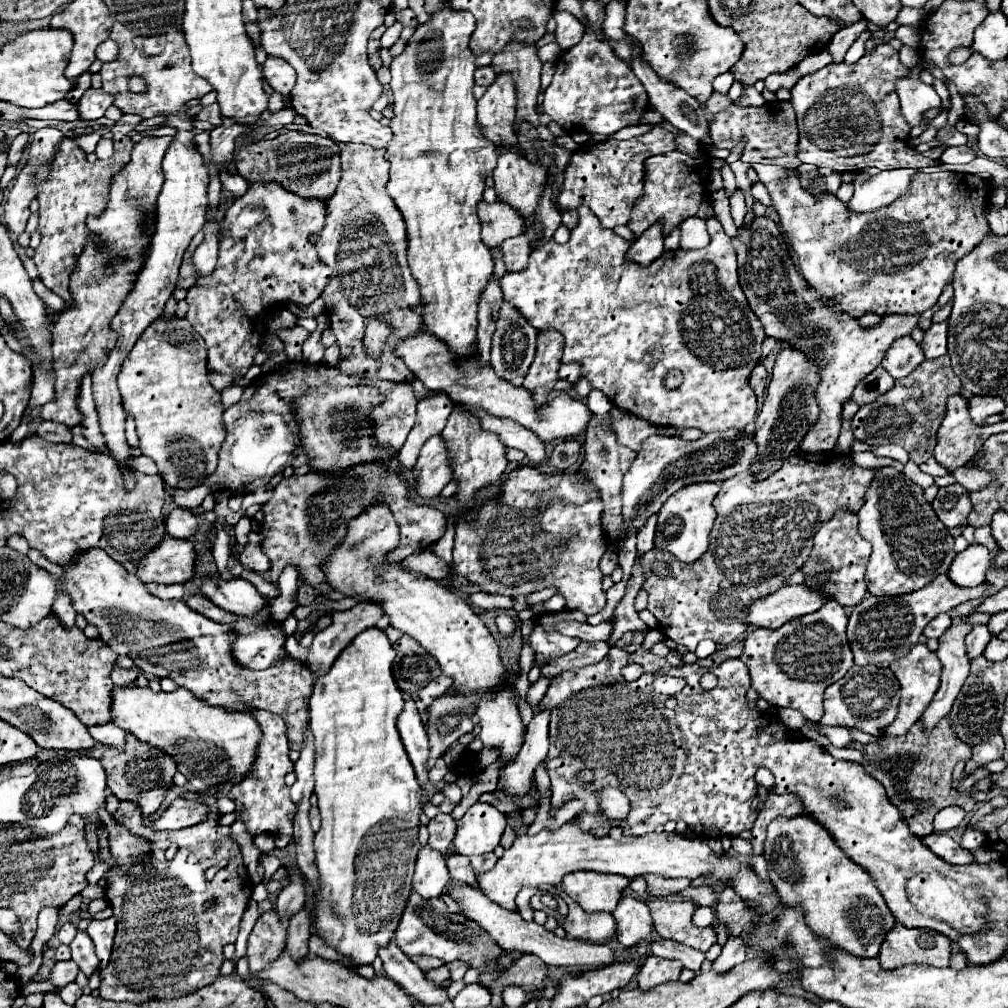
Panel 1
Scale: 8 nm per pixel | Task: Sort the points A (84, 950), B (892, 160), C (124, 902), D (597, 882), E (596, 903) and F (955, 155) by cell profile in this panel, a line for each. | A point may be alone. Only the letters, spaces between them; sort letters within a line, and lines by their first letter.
A
B
C
D E
F

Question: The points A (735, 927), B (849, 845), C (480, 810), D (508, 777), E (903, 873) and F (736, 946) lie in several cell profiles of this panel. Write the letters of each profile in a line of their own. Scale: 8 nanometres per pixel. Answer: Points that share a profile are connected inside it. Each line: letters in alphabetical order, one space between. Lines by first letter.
A
B E
C
D
F

